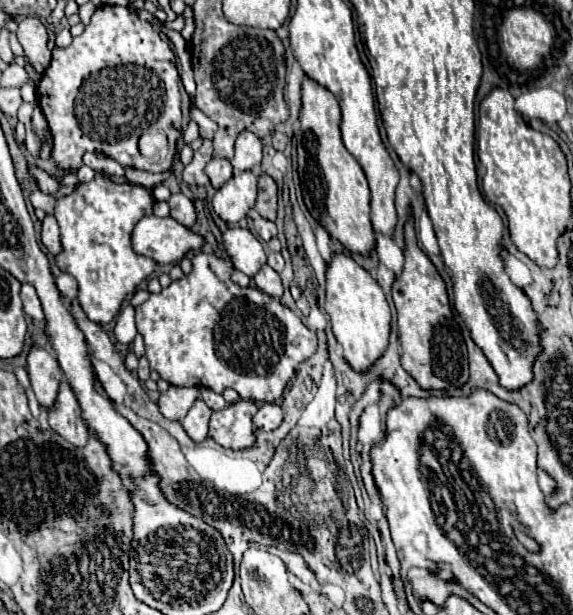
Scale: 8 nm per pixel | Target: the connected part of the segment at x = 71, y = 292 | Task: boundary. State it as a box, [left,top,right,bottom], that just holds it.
[56,274,78,302]

